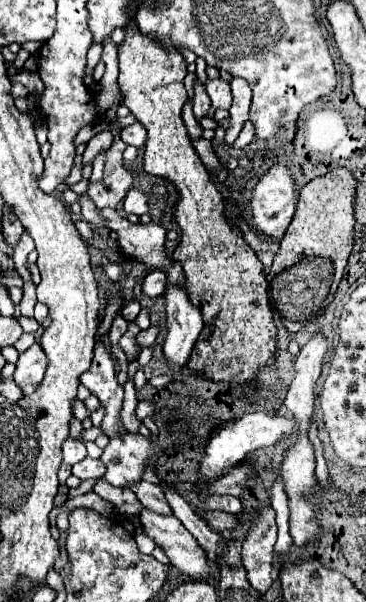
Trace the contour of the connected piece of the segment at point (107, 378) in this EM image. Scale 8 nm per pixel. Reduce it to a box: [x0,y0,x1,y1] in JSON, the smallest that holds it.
[81,343,127,437]

